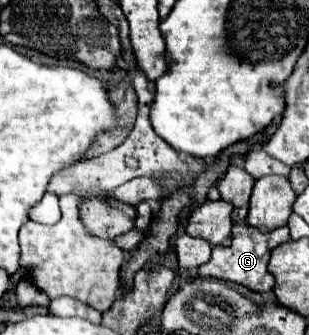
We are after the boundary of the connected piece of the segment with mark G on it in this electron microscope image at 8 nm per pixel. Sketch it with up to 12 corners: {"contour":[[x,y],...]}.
{"contour":[[246,221],[232,227],[230,247],[212,247],[198,267],[214,277],[270,293],[272,249],[288,227],[262,231]]}

